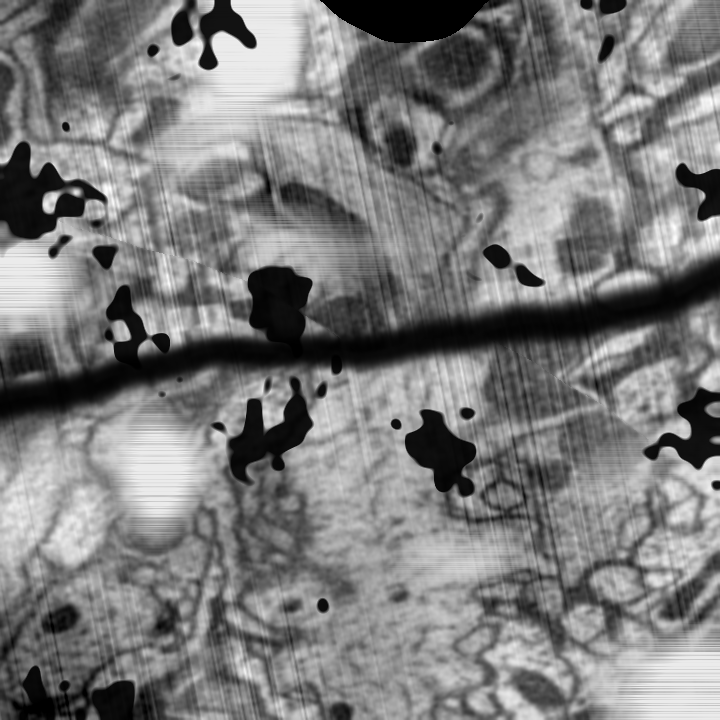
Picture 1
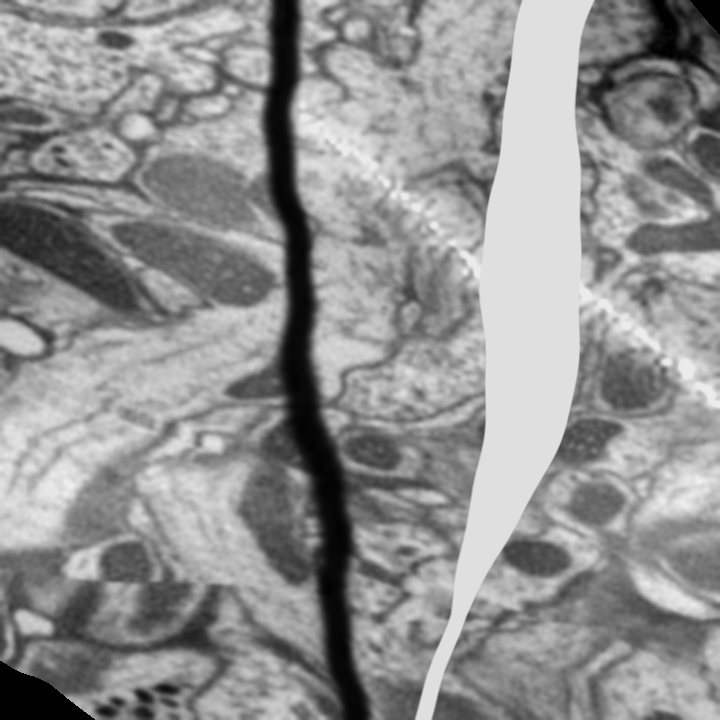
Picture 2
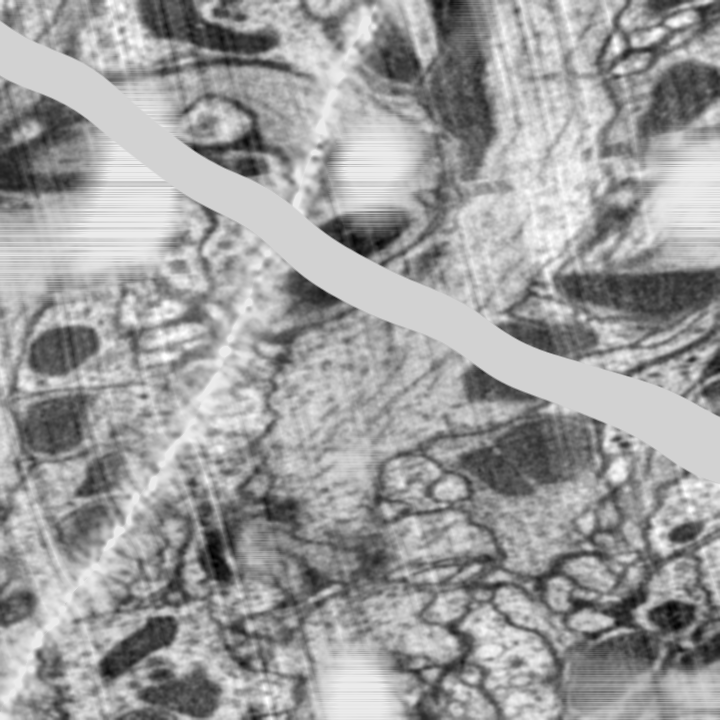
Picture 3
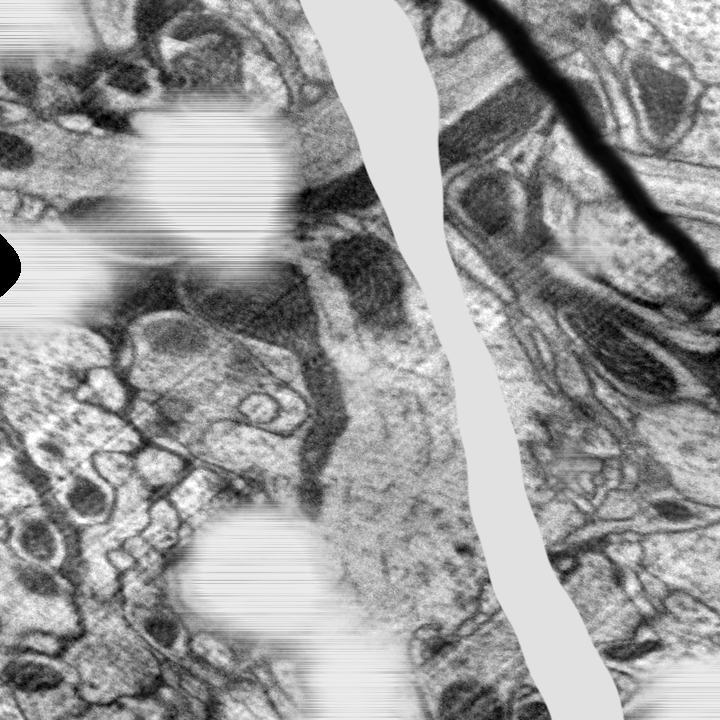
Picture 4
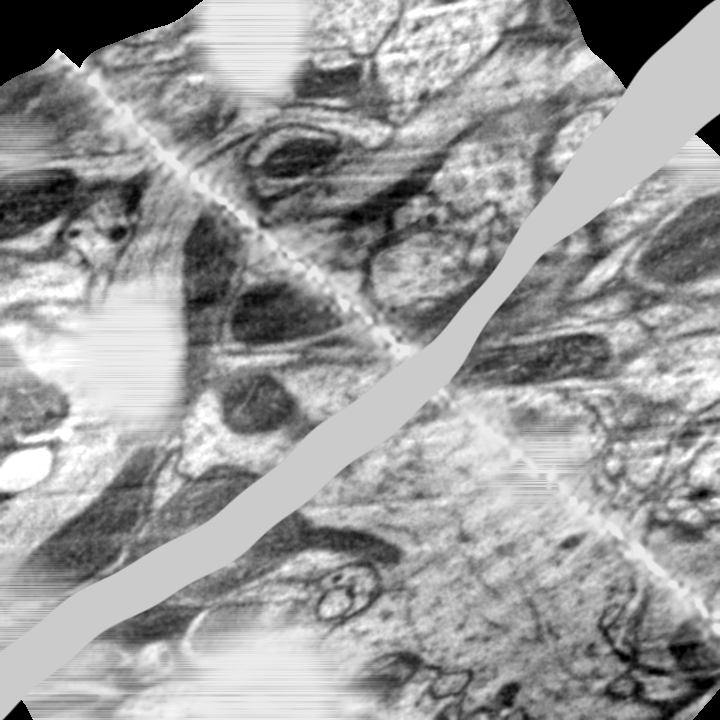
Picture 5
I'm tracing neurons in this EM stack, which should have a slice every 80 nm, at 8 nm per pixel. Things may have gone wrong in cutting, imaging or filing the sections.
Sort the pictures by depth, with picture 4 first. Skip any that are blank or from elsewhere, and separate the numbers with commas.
4, 5, 1, 2, 3

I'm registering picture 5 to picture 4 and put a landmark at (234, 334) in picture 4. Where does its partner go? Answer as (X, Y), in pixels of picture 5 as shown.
(259, 580)

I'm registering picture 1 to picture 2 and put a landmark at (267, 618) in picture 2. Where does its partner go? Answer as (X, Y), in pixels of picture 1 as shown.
(313, 126)

